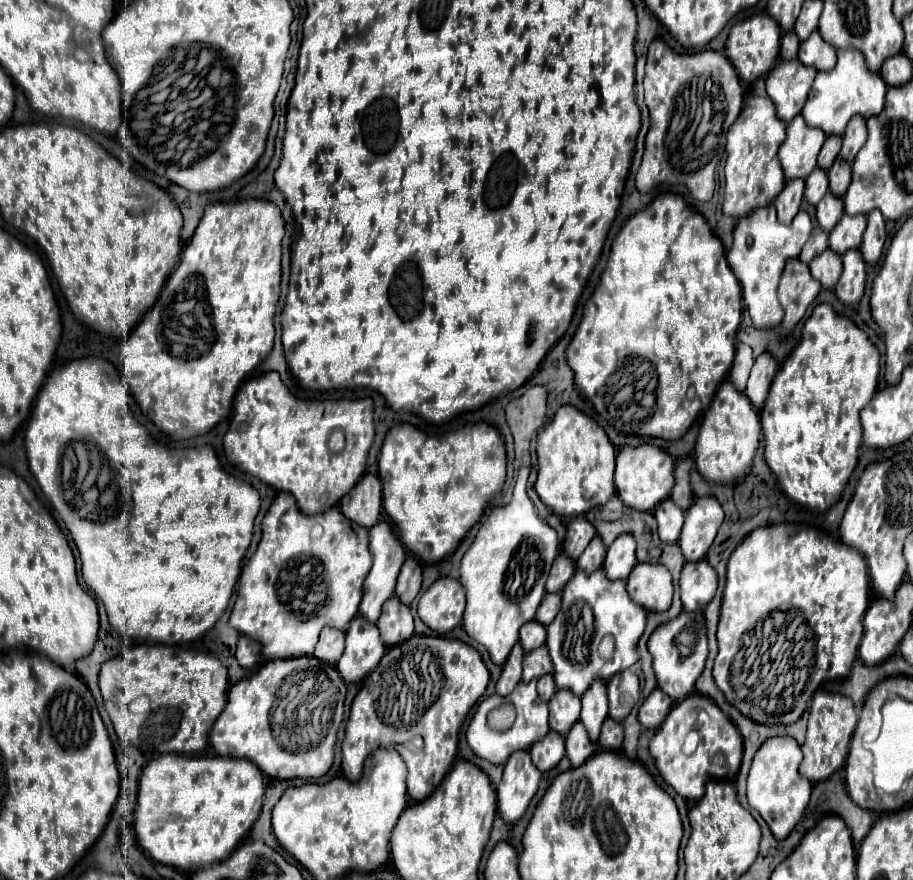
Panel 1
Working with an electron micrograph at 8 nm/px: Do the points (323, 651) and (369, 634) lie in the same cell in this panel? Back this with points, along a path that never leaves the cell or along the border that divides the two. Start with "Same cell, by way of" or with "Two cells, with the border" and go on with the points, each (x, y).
Two cells, with the border (335, 664), (337, 664), (337, 661), (339, 661), (339, 659), (341, 659), (341, 657), (343, 656), (346, 647), (346, 632)

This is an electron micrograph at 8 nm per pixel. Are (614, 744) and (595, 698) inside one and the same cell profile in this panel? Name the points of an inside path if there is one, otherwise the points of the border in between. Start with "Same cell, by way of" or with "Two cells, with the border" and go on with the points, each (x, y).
Two cells, with the border (597, 745), (599, 735), (602, 731), (603, 723), (608, 718)

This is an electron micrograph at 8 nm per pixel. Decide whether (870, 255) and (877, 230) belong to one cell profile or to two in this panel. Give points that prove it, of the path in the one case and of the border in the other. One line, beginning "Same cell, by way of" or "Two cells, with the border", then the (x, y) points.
Same cell, by way of (869, 242)

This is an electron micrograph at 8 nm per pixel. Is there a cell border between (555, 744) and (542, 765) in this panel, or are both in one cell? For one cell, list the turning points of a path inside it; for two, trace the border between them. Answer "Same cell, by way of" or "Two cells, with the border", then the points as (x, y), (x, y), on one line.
Same cell, by way of (546, 762)

